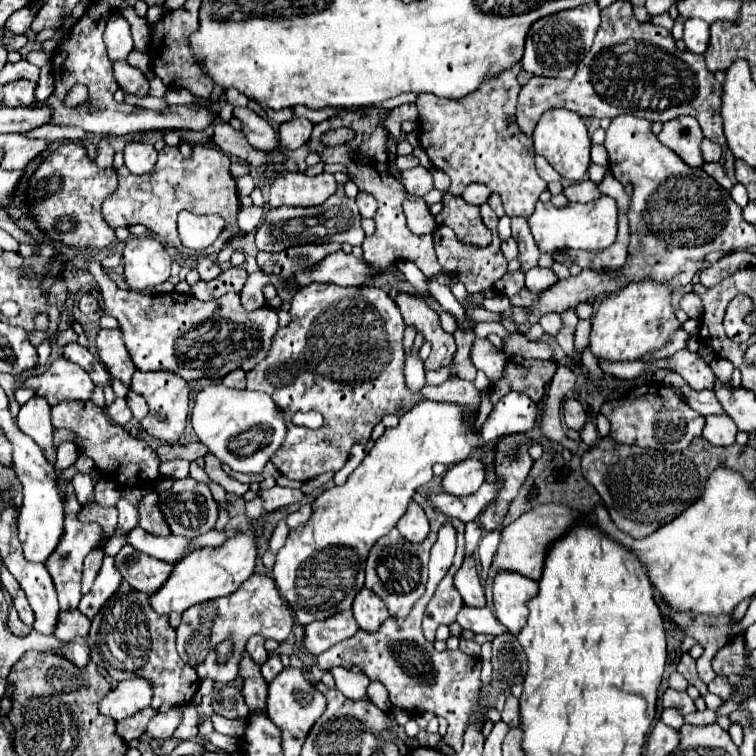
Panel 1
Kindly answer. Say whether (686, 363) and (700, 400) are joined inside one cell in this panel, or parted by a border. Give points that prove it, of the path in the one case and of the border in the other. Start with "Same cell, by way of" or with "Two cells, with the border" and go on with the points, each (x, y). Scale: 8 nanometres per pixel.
Two cells, with the border (680, 375), (682, 376), (682, 379), (684, 379), (684, 381), (692, 389), (695, 389), (696, 391), (714, 390)

